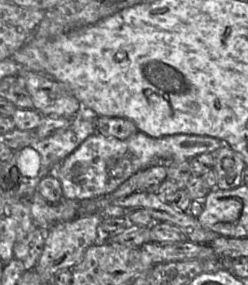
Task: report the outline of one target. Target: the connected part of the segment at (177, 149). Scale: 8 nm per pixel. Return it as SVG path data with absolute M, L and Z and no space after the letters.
M141 131L127 139L105 137L95 132L87 137L71 154L56 164L49 174L61 182L65 199L90 200L116 190L124 181L139 170L151 165L189 161L191 158L216 151L223 142L210 136L173 134L159 138Z

